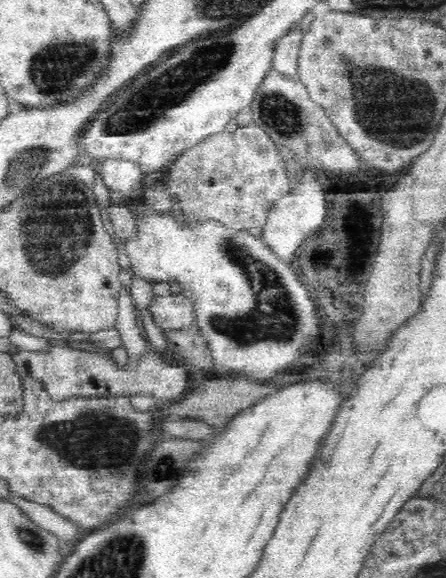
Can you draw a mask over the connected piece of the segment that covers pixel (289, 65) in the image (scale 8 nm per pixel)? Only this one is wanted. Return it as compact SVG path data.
M296 22L284 36L280 36L274 42L274 53L272 62L270 62L271 68L292 78L297 78L296 60L298 53L300 53L300 43L303 36L299 24L300 22Z

